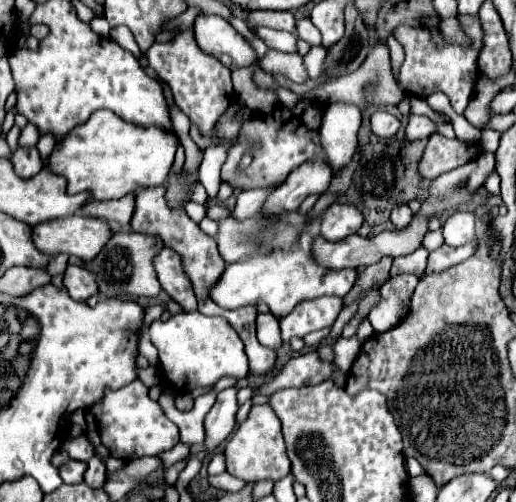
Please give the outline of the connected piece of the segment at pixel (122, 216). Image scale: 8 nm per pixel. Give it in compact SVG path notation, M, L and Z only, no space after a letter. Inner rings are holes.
M133 193L121 197L121 199L111 199L111 201L87 201L79 211L87 217L97 217L109 223L119 223L119 225L127 225L131 221L133 215Z

